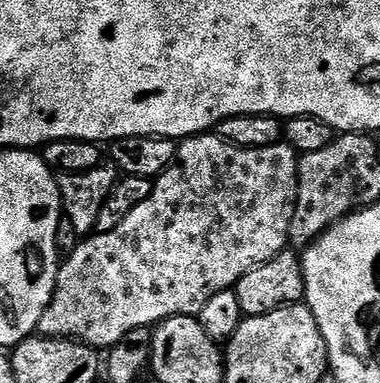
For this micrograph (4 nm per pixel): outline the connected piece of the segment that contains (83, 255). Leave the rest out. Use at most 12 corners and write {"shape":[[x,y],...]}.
{"shape":[[182,139],[60,265],[45,338],[198,316],[288,249],[292,146]]}

